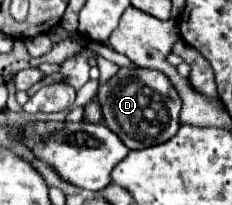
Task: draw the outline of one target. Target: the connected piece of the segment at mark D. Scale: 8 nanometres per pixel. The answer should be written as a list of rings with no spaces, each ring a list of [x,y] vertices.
[[[120,67],[118,73],[98,87],[96,99],[102,107],[106,127],[114,131],[128,149],[144,149],[172,139],[180,127],[178,115],[182,101],[170,79],[148,67]]]

